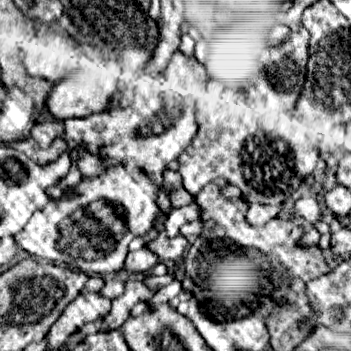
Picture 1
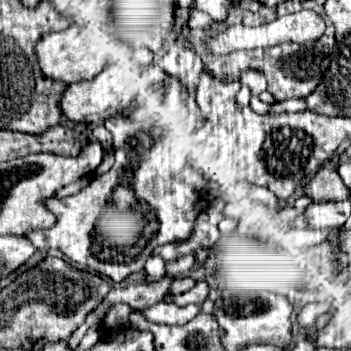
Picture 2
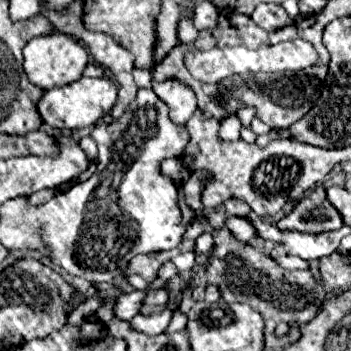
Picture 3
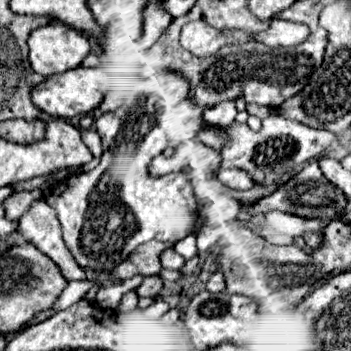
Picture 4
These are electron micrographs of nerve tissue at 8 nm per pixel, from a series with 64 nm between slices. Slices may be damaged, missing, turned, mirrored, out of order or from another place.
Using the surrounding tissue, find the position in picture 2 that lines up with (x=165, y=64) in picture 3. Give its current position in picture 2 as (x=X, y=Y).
(x=169, y=44)

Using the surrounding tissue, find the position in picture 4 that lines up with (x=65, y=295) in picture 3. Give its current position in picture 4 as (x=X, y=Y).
(x=67, y=284)

